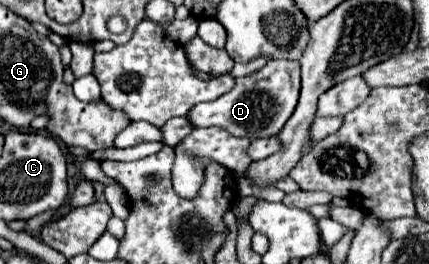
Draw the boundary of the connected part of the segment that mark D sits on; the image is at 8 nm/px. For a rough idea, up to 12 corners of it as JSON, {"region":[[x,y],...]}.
{"region":[[275,59],[189,111],[195,127],[273,137],[293,115],[299,61]]}

